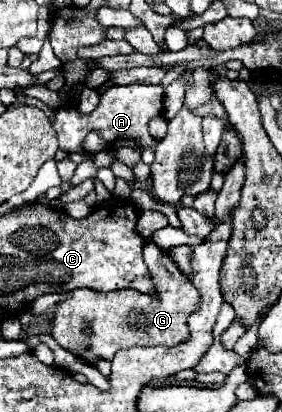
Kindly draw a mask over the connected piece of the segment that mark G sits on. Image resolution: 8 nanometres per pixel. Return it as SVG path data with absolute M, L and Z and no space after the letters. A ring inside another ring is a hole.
M147 240L145 248L143 248L143 256L145 262L149 266L153 284L157 288L159 298L151 298L147 294L141 294L137 290L113 290L113 292L93 292L93 290L73 290L73 292L62 292L61 294L49 293L36 298L31 306L30 311L37 316L44 314L51 306L57 304L53 320L51 320L51 336L55 338L55 342L69 350L71 354L75 354L79 360L97 366L97 362L103 360L113 360L117 350L129 350L133 346L177 346L181 342L189 340L189 326L187 326L187 318L199 308L201 304L201 294L197 292L197 288L191 284L191 280L175 266L175 262L157 248L157 244L153 240ZM85 324L91 328L91 334L85 334Z

